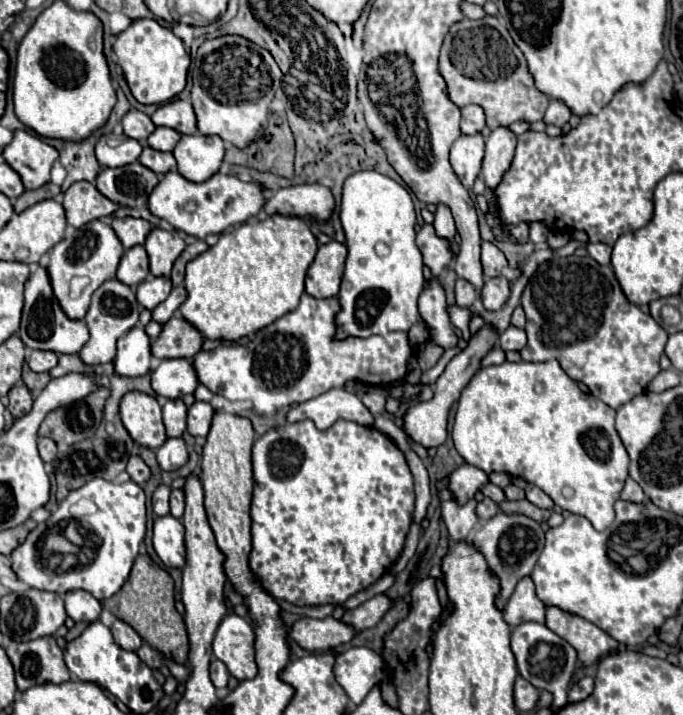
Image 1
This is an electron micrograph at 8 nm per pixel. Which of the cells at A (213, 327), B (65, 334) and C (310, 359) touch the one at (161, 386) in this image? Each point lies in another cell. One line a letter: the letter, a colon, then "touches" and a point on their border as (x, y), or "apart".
A: apart
B: apart
C: touches (195, 372)

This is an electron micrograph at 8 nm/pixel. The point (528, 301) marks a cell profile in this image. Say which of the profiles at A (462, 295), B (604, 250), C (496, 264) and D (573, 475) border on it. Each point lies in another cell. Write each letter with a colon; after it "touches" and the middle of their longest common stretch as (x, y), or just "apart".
A: apart
B: touches (597, 261)
C: apart
D: touches (572, 379)

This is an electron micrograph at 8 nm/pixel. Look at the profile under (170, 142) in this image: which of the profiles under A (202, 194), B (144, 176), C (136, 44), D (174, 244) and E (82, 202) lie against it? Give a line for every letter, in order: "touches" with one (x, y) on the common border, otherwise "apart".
A: apart
B: apart
C: apart
D: apart
E: apart

